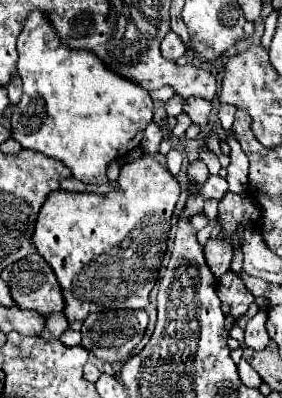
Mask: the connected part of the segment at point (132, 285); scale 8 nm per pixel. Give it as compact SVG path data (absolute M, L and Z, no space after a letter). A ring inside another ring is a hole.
M140 157L132 163L124 163L120 169L120 185L106 195L96 193L72 193L52 191L44 201L32 235L32 245L52 267L62 295L64 315L72 321L84 321L88 313L102 313L108 309L146 309L150 303L150 291L156 283L156 271L160 269L166 253L166 241L170 231L170 217L180 195L176 177L150 157Z

